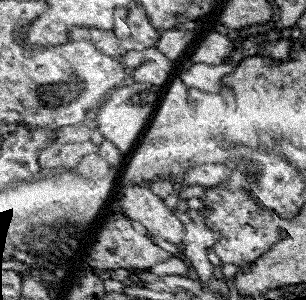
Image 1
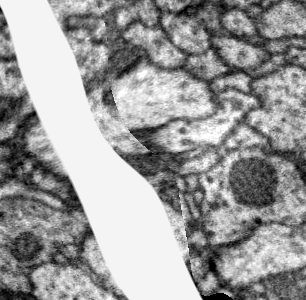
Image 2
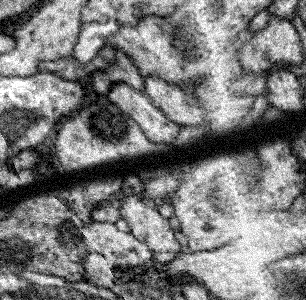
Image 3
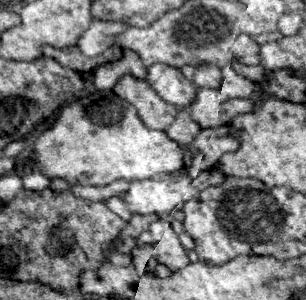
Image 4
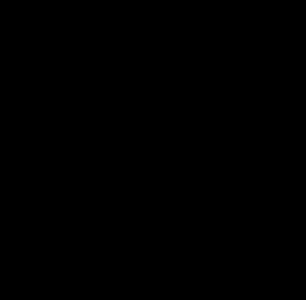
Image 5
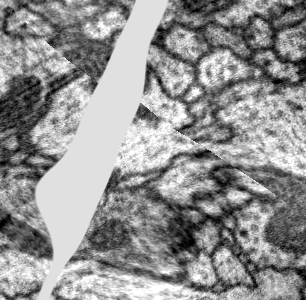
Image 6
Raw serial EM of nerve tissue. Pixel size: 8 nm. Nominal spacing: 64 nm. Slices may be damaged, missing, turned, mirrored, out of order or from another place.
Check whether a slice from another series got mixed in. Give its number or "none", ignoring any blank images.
none

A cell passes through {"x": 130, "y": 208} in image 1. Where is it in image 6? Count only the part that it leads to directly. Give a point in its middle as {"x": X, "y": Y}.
{"x": 230, "y": 270}

